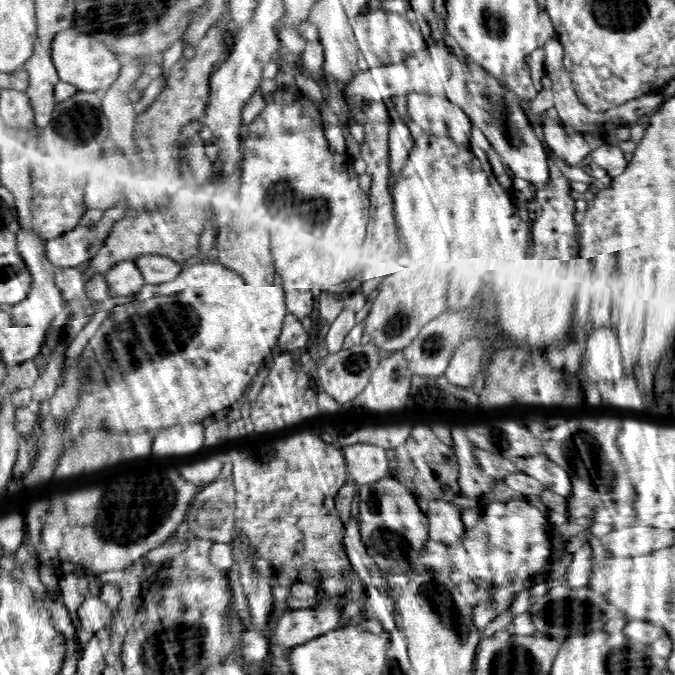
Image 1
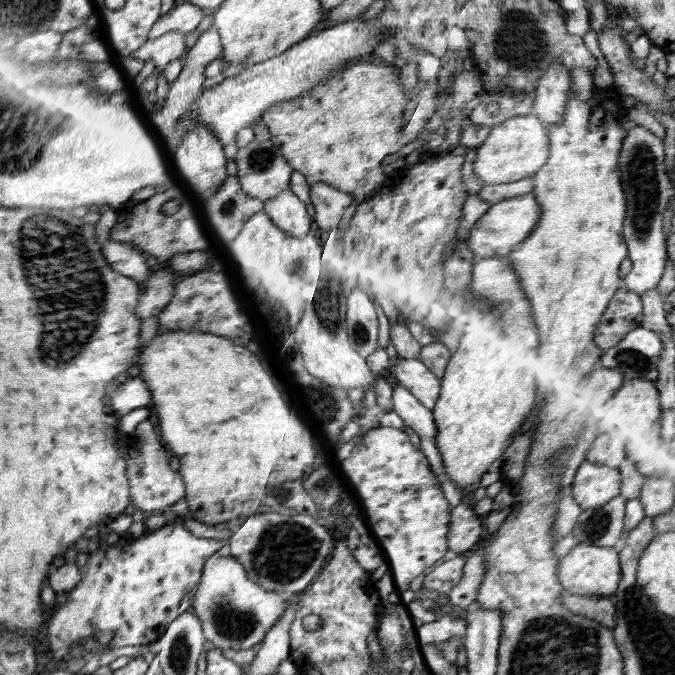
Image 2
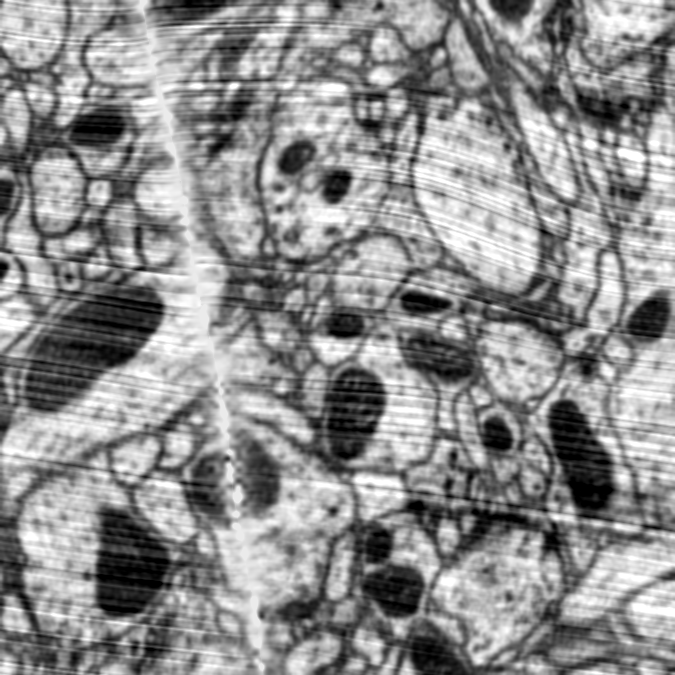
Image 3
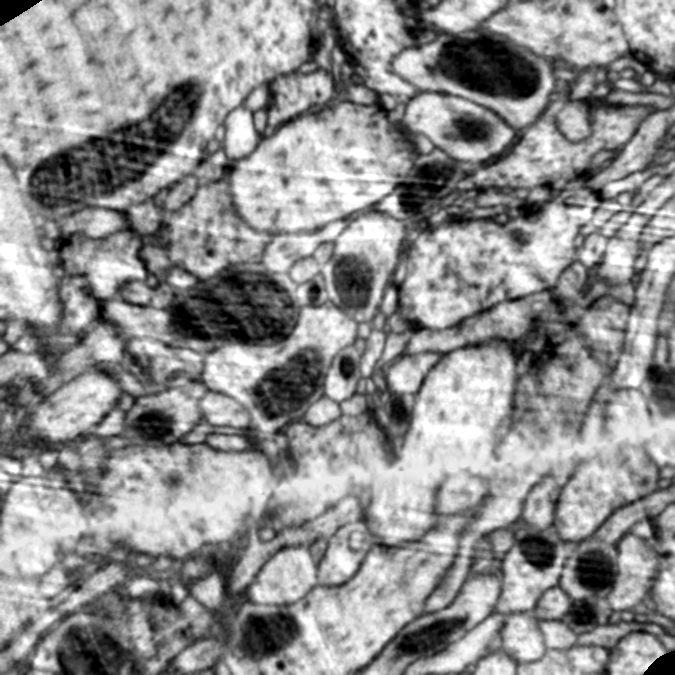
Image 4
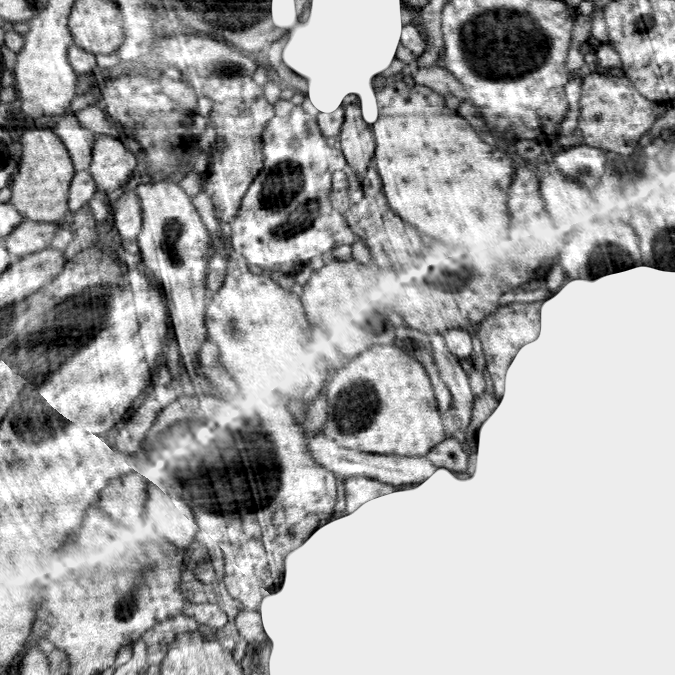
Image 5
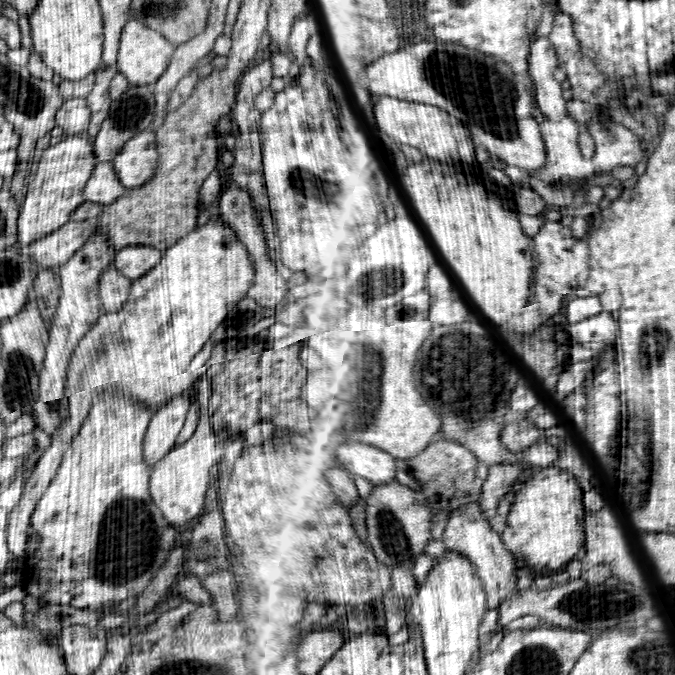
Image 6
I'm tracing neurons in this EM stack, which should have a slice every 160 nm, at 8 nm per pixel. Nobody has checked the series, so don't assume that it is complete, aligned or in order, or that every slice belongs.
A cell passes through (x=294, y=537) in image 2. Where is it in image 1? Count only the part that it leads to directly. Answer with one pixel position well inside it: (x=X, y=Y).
(x=439, y=116)

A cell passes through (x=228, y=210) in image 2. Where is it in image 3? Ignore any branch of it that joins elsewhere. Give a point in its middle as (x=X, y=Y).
(x=449, y=478)

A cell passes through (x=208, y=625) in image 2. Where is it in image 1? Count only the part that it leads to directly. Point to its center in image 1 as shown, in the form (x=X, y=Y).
(x=494, y=108)

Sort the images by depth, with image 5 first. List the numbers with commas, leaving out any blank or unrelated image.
5, 3, 1, 6, 4, 2

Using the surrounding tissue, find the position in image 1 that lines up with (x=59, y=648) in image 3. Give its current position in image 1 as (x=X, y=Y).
(x=47, y=581)

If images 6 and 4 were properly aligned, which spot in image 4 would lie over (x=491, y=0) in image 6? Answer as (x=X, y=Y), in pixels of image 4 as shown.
(x=555, y=16)

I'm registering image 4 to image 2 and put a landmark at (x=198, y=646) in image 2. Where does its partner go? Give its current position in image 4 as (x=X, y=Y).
(x=499, y=26)

